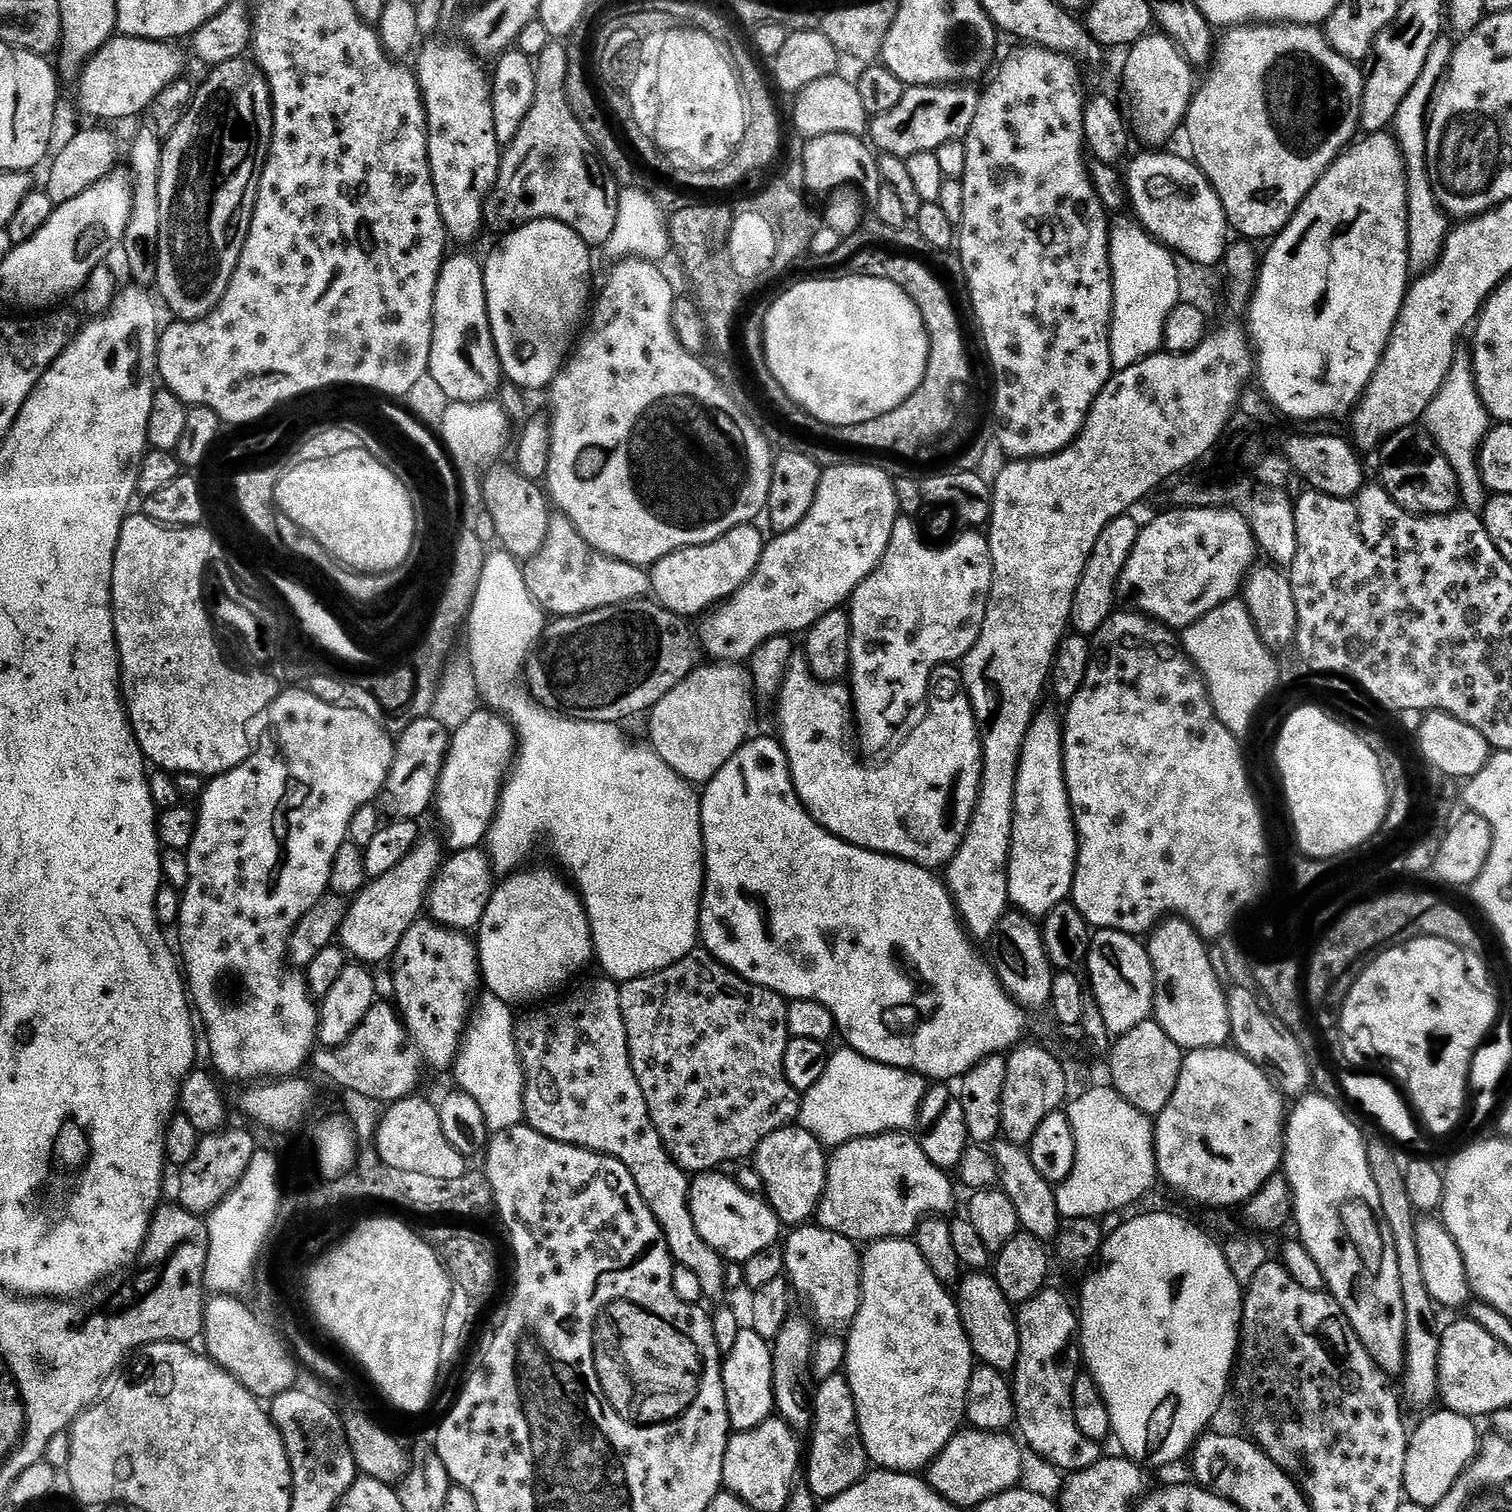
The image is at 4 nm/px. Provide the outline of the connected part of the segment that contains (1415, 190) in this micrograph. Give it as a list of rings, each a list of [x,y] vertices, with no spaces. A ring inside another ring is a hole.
[[[1446,35],[1438,37],[1430,48],[1430,54],[1422,68],[1422,74],[1412,90],[1402,100],[1400,108],[1392,123],[1392,130],[1399,142],[1404,156],[1405,168],[1408,174],[1407,182],[1407,226],[1408,226],[1408,269],[1411,275],[1423,275],[1440,260],[1441,250],[1444,248],[1448,233],[1447,215],[1433,196],[1432,184],[1429,181],[1425,146],[1427,142],[1427,117],[1430,105],[1441,80],[1445,77],[1451,56],[1454,51],[1454,42]]]

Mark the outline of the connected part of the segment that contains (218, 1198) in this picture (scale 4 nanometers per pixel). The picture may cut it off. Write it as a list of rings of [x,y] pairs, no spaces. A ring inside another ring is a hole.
[[[230,1128],[201,1135],[198,1150],[194,1150],[194,1158],[190,1158],[190,1162],[186,1162],[179,1169],[181,1176],[179,1207],[187,1212],[193,1212],[195,1216],[203,1217],[212,1212],[228,1193],[236,1189],[250,1166],[252,1153],[257,1151],[258,1144],[252,1141],[250,1133],[243,1132],[240,1128]]]

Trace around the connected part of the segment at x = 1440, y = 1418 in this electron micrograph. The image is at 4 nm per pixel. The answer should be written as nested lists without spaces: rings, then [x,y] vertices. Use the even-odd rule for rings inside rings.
[[[1429,1411],[1424,1421],[1411,1433],[1404,1467],[1404,1495],[1411,1503],[1421,1504],[1426,1510],[1435,1509],[1437,1504],[1450,1494],[1454,1482],[1476,1458],[1478,1435],[1471,1419],[1457,1412]]]

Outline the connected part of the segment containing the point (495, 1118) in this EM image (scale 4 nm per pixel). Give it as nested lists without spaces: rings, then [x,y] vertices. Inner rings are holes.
[[[483,993],[479,1000],[476,1004],[479,1011],[471,1015],[465,1027],[452,1074],[456,1078],[455,1085],[470,1094],[481,1107],[489,1133],[501,1132],[520,1124],[524,1117],[524,1068],[517,1053],[516,1016],[512,1014],[511,1005],[492,993]]]

